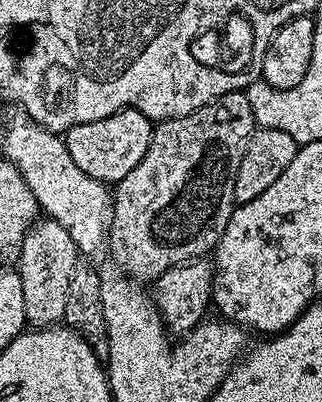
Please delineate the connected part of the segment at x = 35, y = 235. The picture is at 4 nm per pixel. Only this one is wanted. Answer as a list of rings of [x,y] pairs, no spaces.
[[[48,217],[42,218],[40,221],[34,222],[25,232],[25,240],[21,242],[19,248],[20,255],[19,270],[23,281],[23,309],[25,310],[26,324],[33,329],[60,324],[65,318],[67,309],[67,285],[71,282],[71,273],[79,258],[79,252],[71,233],[67,233],[67,229],[63,229],[63,225],[59,225],[59,221]]]

